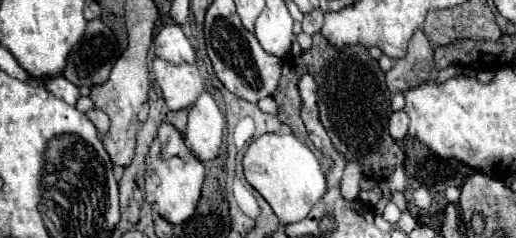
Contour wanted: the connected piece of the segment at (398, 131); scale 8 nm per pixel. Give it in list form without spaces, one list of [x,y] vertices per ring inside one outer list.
[[[393,112],[389,118],[389,132],[395,140],[405,138],[407,134],[407,126],[409,126],[409,116],[405,112]]]

